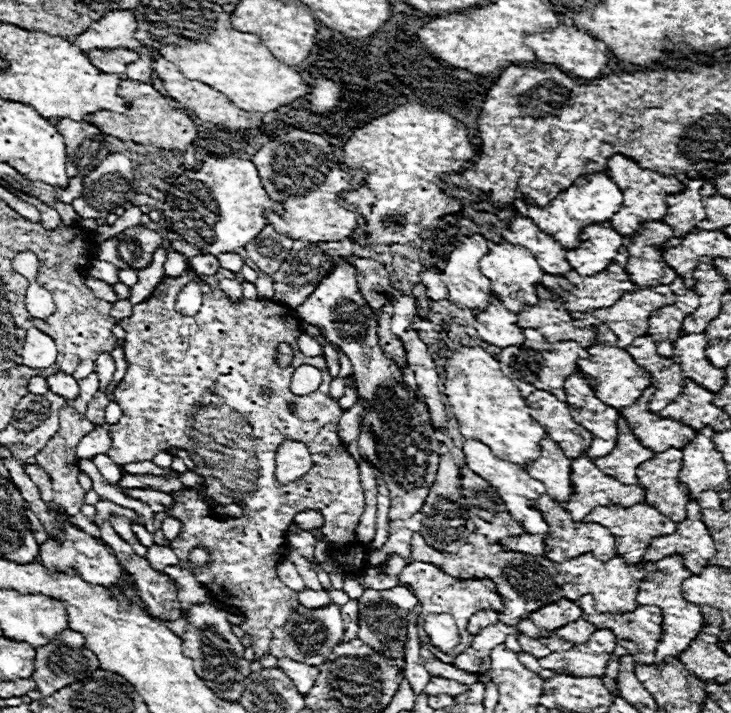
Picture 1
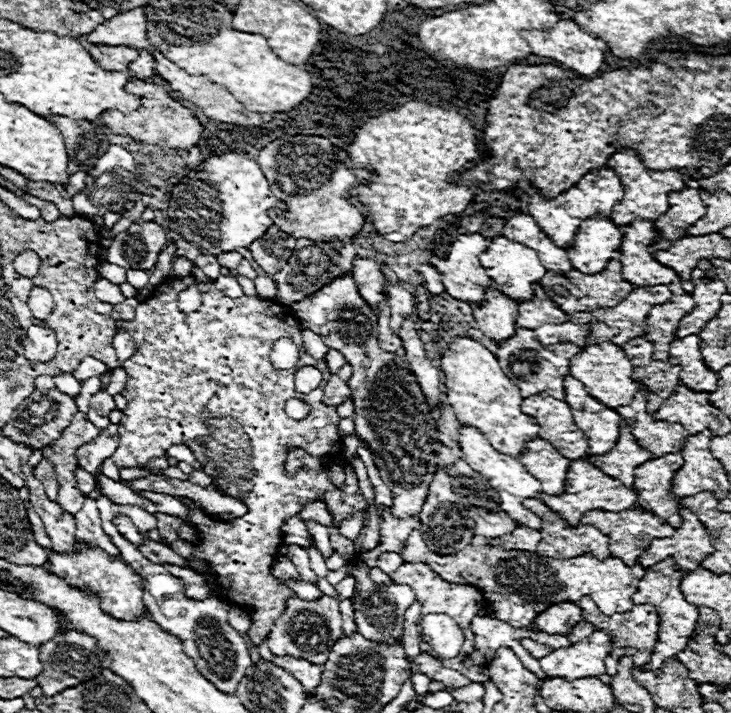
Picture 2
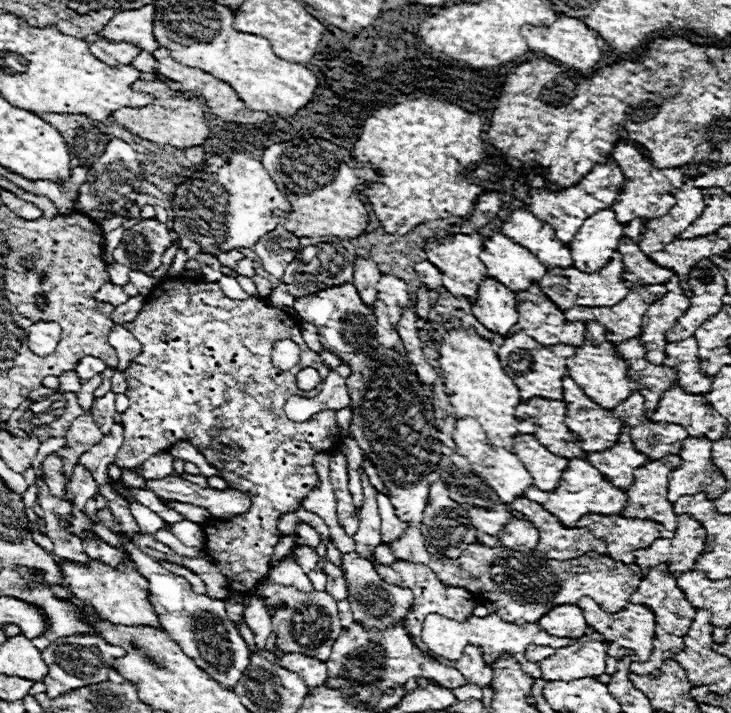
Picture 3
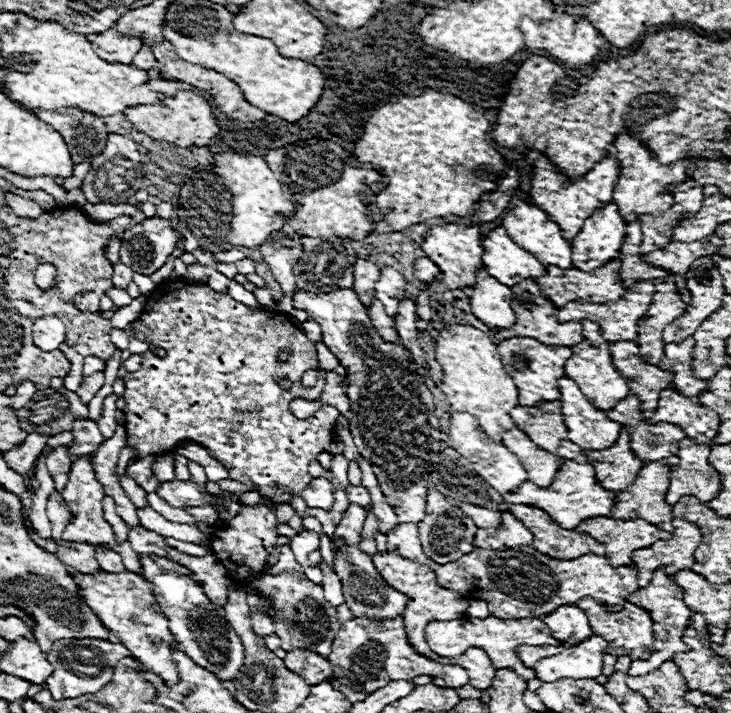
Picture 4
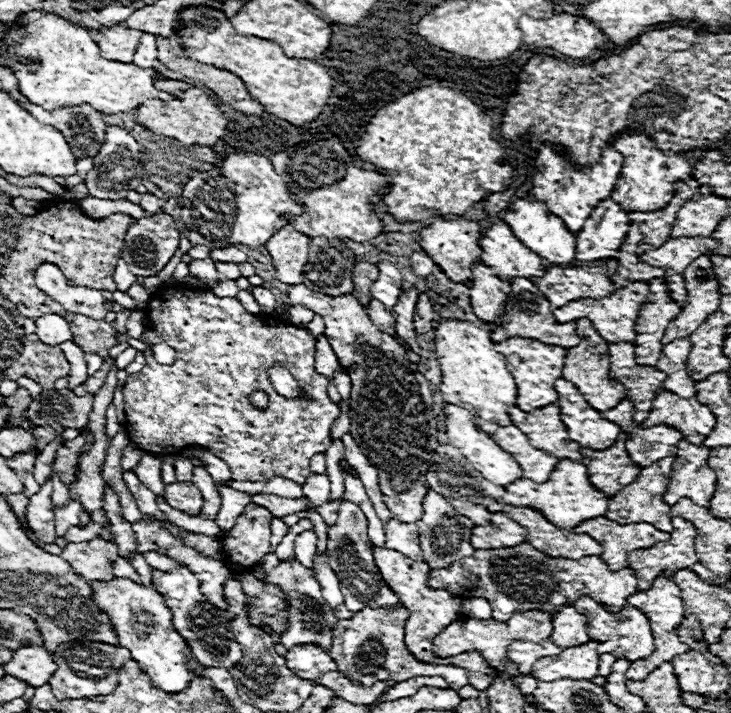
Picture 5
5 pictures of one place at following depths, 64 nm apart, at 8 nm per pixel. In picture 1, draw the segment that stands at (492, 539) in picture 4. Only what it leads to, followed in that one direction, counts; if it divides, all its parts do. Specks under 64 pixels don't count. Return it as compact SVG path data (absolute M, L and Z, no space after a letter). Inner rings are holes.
M520 534L520 536L510 536L500 540L500 546L504 550L512 552L522 552L522 554L532 554L532 556L544 556L544 540L536 534Z

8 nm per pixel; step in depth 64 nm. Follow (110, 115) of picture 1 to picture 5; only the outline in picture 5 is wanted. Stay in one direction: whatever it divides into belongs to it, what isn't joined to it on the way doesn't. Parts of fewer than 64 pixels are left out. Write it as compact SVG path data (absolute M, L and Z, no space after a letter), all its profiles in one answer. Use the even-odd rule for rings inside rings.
M162 80L158 84L160 90L168 90L170 94L176 94L174 100L150 100L136 108L138 124L144 124L144 128L152 130L154 134L164 134L168 138L176 138L182 144L200 144L200 146L212 146L216 144L224 134L228 126L228 118L218 108L218 104L206 96L204 90L182 82L182 80Z

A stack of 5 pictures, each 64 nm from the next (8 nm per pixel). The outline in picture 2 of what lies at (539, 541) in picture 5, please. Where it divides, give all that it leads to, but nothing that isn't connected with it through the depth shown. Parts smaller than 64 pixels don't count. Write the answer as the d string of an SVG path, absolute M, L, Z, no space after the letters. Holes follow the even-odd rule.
M528 498L524 500L524 508L536 512L540 520L544 520L542 540L538 554L550 558L576 558L580 554L594 552L600 560L608 558L608 536L592 526L568 526L556 512L552 512L544 502Z

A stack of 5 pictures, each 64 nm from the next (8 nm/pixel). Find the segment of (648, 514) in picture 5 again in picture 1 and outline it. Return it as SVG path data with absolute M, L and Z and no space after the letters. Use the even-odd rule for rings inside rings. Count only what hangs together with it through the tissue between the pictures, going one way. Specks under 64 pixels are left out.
M670 448L656 454L648 464L640 464L636 470L638 486L644 488L644 502L658 508L664 516L676 524L686 516L686 504L690 500L688 488L678 482L682 468L682 450Z

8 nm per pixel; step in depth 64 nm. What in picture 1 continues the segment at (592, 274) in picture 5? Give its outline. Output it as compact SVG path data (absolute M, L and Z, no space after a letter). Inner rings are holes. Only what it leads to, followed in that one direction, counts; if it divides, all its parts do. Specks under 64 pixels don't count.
M612 262L608 266L608 272L600 272L600 276L588 276L588 278L584 278L578 272L572 272L572 270L568 274L564 274L564 276L548 276L548 274L544 274L540 284L546 286L548 290L552 290L554 294L558 294L558 298L560 298L560 288L566 290L568 294L572 294L574 298L578 298L578 306L574 310L594 310L594 308L612 306L612 304L616 304L616 300L622 298L624 292L632 292L632 290L638 288L636 284L632 284L628 274L624 272L622 262Z

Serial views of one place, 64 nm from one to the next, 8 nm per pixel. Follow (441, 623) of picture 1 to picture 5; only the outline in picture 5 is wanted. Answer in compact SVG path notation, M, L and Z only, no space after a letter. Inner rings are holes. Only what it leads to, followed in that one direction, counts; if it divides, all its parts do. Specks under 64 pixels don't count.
M528 610L528 612L514 612L510 620L498 622L498 620L478 620L478 618L464 618L456 620L448 628L444 628L432 642L432 652L440 658L448 656L458 656L462 652L480 652L484 660L496 668L496 670L506 670L520 674L516 666L506 664L506 650L512 640L524 640L532 643L540 643L542 640L549 639L552 634L552 616L556 612L540 612L540 610Z

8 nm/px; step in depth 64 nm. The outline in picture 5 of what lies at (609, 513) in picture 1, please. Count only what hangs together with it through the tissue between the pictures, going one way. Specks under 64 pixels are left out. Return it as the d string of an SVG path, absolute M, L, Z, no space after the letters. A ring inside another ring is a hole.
M590 518L578 524L572 532L584 532L594 540L600 540L604 554L600 556L608 568L620 570L626 568L626 556L632 550L650 548L662 540L670 540L668 532L656 530L652 524L616 524L608 518Z

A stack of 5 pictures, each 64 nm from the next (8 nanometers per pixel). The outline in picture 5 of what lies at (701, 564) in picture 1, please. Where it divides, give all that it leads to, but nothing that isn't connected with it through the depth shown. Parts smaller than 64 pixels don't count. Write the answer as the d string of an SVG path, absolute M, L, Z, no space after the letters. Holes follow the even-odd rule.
M672 518L672 526L674 530L670 532L668 542L628 554L628 566L638 578L640 592L648 590L656 576L672 576L676 570L690 568L698 560L694 552L696 528L684 518Z

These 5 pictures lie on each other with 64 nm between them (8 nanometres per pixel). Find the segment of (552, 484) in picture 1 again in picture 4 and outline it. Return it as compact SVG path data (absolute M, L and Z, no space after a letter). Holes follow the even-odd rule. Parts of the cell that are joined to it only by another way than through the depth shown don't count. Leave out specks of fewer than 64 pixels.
M512 428L508 432L502 432L502 444L516 454L520 464L524 464L524 470L528 472L528 480L536 486L546 488L552 484L554 474L564 464L564 458L558 458L542 448L538 448L522 430Z

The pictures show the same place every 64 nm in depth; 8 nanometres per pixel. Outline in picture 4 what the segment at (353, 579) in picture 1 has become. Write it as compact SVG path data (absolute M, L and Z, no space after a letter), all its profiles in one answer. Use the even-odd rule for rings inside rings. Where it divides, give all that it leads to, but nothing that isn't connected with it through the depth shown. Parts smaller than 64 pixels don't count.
M320 562L318 568L322 570L322 588L324 588L324 596L328 598L328 602L332 606L340 606L344 602L344 594L342 594L342 584L336 576L336 572L326 564L326 562Z

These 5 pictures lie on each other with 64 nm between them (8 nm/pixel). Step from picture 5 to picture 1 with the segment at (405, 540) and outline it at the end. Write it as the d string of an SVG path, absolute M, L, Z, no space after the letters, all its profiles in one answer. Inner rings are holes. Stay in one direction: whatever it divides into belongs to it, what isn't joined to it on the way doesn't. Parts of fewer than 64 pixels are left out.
M416 532L412 536L412 554L407 559L408 563L415 561L436 564L444 574L464 578L464 580L490 578L496 586L496 592L500 592L500 598L504 600L504 610L498 612L498 620L508 626L516 626L522 618L530 618L530 614L536 608L542 608L552 600L560 600L560 598L578 600L584 594L594 596L594 604L598 612L632 612L632 608L636 608L634 598L638 592L640 580L648 578L648 574L652 576L652 572L656 571L655 563L641 562L637 565L628 565L620 556L608 562L600 562L592 554L582 554L572 560L552 562L544 556L524 556L518 552L506 552L498 544L488 544L486 538L480 534L472 534L468 538L468 544L464 544L460 552L448 554L428 546L424 538Z

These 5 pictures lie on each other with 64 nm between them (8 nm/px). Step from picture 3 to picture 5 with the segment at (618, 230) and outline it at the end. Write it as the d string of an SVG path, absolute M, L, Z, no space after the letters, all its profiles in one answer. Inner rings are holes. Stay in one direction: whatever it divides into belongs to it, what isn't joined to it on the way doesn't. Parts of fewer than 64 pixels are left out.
M612 198L592 210L584 228L576 234L576 260L584 266L594 260L612 258L620 250L630 220L628 214Z

